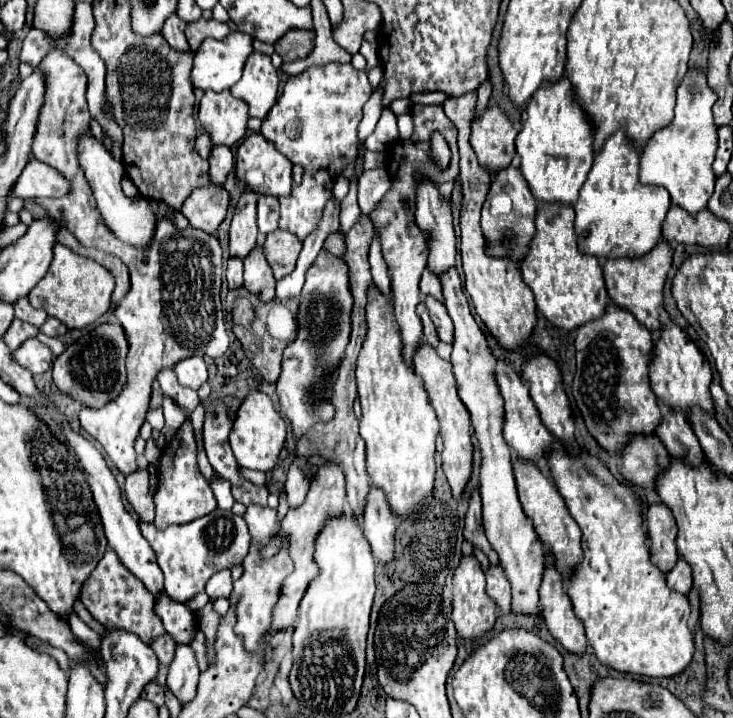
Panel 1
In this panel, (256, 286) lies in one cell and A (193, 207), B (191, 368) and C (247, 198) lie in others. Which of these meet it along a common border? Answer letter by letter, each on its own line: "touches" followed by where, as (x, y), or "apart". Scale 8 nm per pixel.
A: apart
B: apart
C: touches (250, 251)

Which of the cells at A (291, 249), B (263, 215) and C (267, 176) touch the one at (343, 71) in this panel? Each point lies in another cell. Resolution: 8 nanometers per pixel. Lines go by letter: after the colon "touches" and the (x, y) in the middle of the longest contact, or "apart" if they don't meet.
A: touches (290, 232)
B: touches (279, 212)
C: touches (276, 148)

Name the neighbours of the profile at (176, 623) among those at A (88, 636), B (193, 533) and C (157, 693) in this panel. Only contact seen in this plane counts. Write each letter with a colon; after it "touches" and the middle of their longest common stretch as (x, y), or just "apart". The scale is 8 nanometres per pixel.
A: apart
B: touches (173, 600)
C: apart

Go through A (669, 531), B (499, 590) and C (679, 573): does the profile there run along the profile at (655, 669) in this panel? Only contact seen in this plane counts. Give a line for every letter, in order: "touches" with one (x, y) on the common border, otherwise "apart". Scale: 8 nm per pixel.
A: touches (650, 557)
B: apart
C: touches (672, 588)

